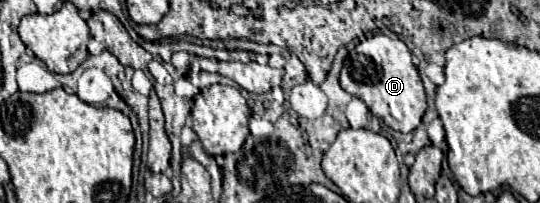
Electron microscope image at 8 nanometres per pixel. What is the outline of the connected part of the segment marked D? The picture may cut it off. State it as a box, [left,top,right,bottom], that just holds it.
[340,35,426,133]

